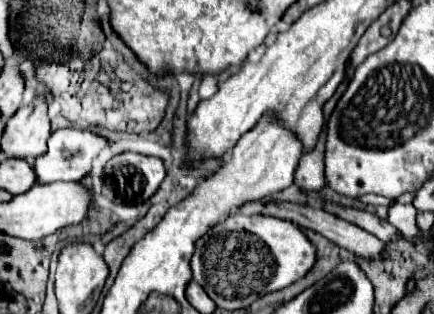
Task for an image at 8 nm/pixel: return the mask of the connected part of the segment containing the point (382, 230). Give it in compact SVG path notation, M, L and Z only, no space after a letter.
M324 201L324 207L326 207L328 213L338 215L338 217L342 217L342 219L346 219L346 221L356 223L358 227L362 227L362 229L366 229L368 233L376 235L376 237L382 239L384 243L392 243L392 241L396 241L396 239L402 237L402 233L400 233L396 227L392 227L388 221L382 221L382 219L378 219L376 215L368 213L368 211L346 209L346 207L340 207L340 205L326 203L326 201Z

